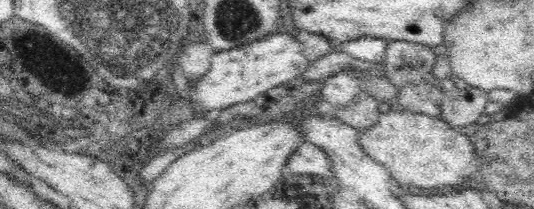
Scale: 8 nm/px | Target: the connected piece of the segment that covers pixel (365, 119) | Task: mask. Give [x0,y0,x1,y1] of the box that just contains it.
[332,91,379,131]

